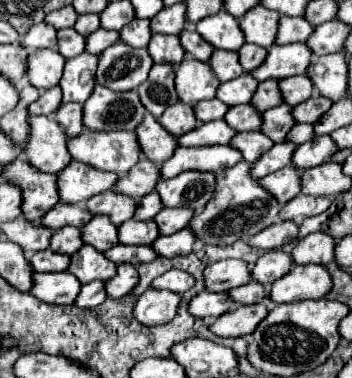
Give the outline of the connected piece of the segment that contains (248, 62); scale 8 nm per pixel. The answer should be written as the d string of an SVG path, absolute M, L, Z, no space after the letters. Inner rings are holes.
M244 44L240 50L238 50L238 56L240 56L240 64L244 68L244 72L250 72L254 70L254 66L260 66L262 60L266 58L266 48L262 46L256 46L256 44Z

